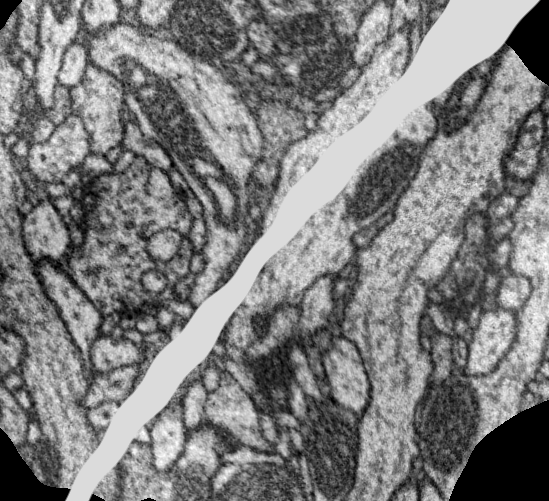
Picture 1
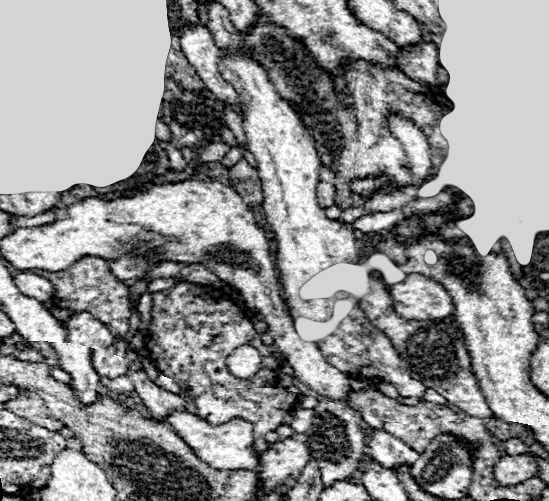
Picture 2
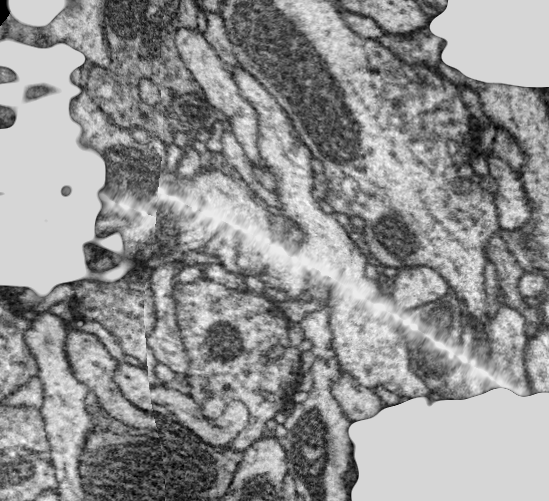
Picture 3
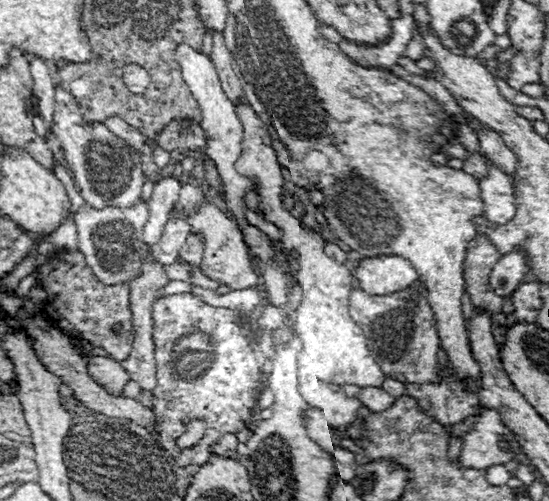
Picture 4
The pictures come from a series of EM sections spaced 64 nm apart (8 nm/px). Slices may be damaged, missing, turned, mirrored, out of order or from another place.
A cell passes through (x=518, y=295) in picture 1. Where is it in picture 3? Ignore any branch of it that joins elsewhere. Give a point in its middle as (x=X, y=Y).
(x=505, y=146)

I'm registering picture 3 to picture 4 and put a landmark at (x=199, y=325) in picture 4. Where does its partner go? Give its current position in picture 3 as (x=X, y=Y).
(x=227, y=312)

